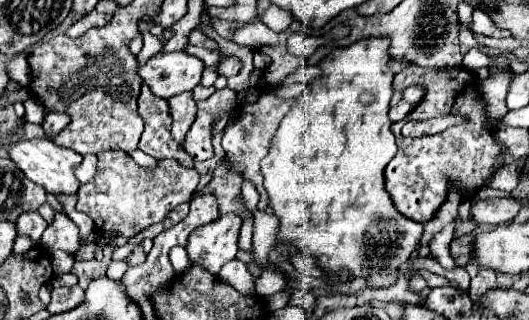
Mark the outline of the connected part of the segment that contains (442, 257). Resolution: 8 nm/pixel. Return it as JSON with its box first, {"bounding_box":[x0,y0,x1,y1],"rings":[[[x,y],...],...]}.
{"bounding_box":[430,223,456,270],"rings":[[[455,223],[449,224],[430,240],[430,251],[432,256],[436,256],[436,260],[438,260],[444,268],[448,268],[448,270],[456,268],[456,262],[454,262],[454,258],[452,258],[450,252],[448,252],[448,246],[450,246],[453,240],[454,230]]]}

